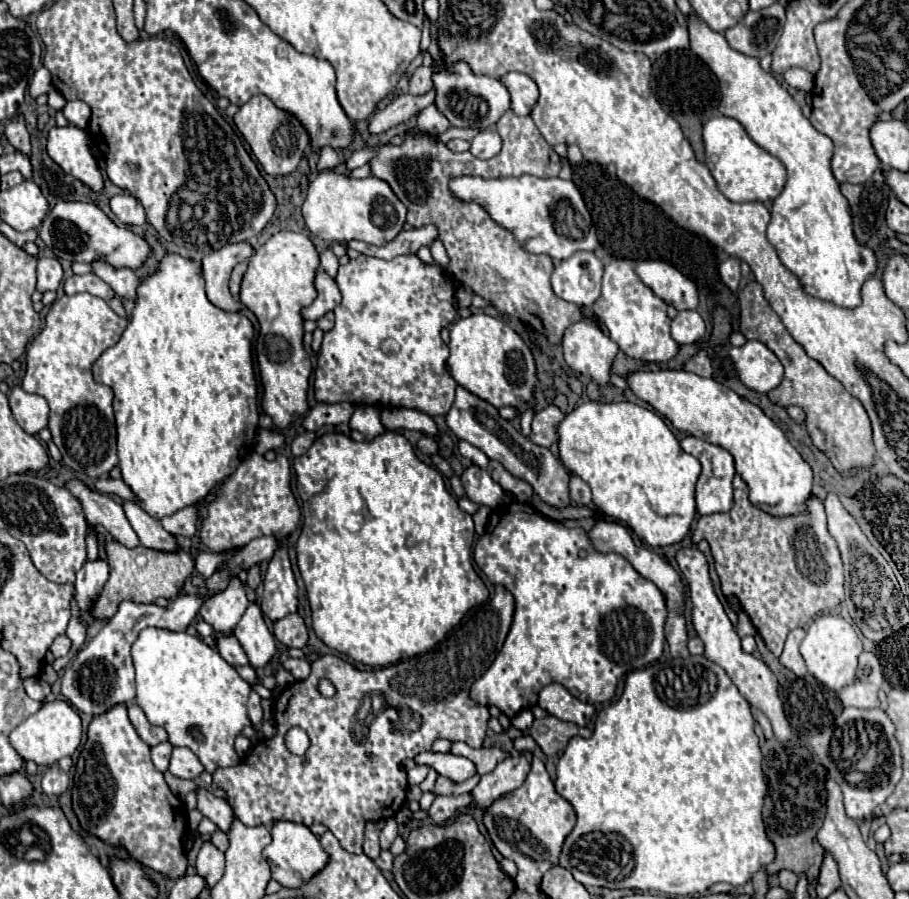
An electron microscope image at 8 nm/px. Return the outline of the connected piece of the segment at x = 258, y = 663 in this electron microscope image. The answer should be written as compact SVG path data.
M257 601L249 603L241 621L235 627L235 637L243 645L253 667L265 667L275 655L275 637L267 627L263 609Z

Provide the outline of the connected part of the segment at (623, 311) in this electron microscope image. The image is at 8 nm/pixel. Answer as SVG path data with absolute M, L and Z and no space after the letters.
M611 259L605 263L603 291L593 307L597 319L607 327L609 337L619 345L619 349L641 361L663 363L675 357L679 345L669 335L671 319L667 317L667 303L659 299L651 287L647 287L635 273L635 261Z

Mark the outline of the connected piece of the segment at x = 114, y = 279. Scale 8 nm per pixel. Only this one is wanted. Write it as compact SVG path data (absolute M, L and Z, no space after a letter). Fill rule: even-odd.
M95 263L93 271L111 285L111 289L125 299L137 301L137 287L139 287L139 277L131 269L113 269L111 265L105 263Z

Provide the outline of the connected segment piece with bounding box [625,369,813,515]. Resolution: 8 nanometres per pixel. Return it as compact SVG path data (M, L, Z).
M683 369L633 371L625 375L625 381L641 401L667 417L675 429L707 439L729 451L735 459L737 473L749 485L749 499L755 507L773 515L803 511L811 493L813 471L787 441L779 425L775 425L755 403L739 397L731 387L713 377L705 379Z

